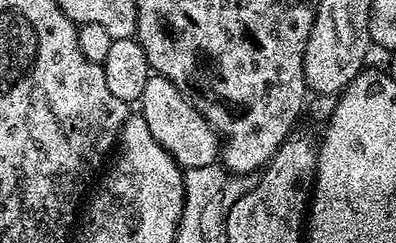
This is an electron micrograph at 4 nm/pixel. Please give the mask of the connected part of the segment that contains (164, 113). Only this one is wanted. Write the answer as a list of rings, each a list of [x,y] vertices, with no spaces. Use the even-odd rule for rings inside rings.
[[[149,76],[146,90],[142,90],[142,98],[138,102],[138,112],[146,126],[150,126],[150,134],[154,134],[156,141],[176,159],[181,169],[217,163],[222,152],[221,137],[209,126],[204,115],[180,93],[178,86],[165,76]]]

